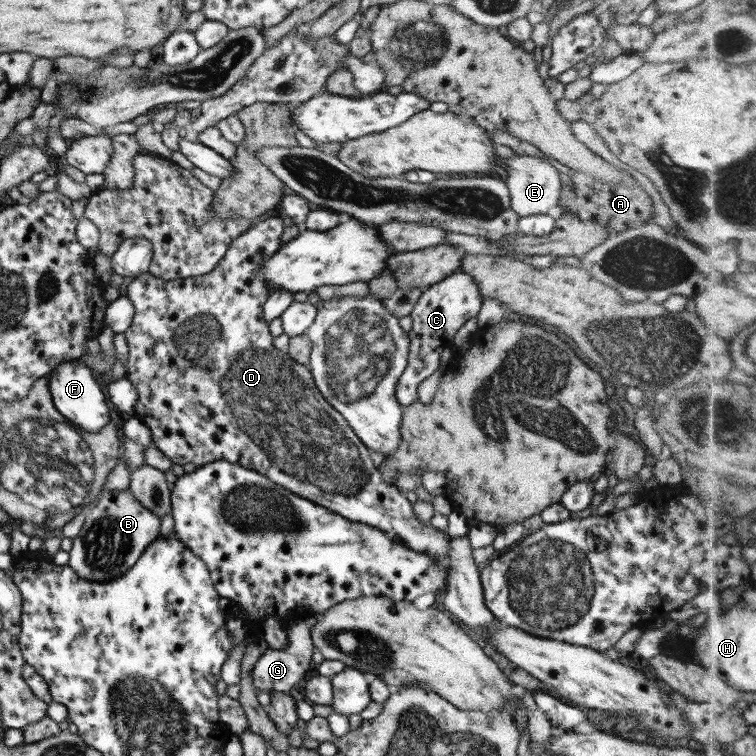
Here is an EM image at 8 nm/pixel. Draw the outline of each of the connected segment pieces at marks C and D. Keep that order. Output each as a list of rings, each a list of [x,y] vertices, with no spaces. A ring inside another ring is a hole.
[[[456,270],[450,276],[424,290],[410,314],[413,323],[412,330],[408,333],[410,354],[408,354],[406,369],[395,386],[396,398],[403,407],[417,402],[418,387],[438,370],[440,356],[444,348],[448,346],[447,343],[452,342],[458,330],[470,318],[477,317],[482,304],[478,283],[475,283],[475,280],[462,270]]]
[[[271,216],[263,221],[255,221],[250,229],[235,238],[228,247],[226,254],[217,264],[214,270],[199,277],[177,278],[169,281],[158,278],[152,273],[144,273],[134,278],[126,290],[126,296],[132,302],[136,312],[130,328],[124,332],[128,344],[128,377],[138,393],[135,404],[135,414],[141,422],[148,426],[151,438],[155,446],[169,458],[172,464],[195,464],[196,467],[207,465],[214,461],[228,461],[250,470],[255,470],[267,476],[277,485],[287,488],[290,492],[307,498],[320,506],[325,506],[333,513],[341,514],[344,518],[354,522],[363,522],[370,526],[383,530],[386,534],[398,536],[409,547],[417,551],[428,553],[433,559],[440,561],[443,567],[449,567],[449,540],[451,537],[443,530],[434,528],[429,523],[420,522],[414,514],[410,501],[406,499],[405,493],[401,492],[395,485],[388,484],[376,469],[370,459],[368,447],[360,441],[350,429],[347,420],[323,397],[316,388],[313,376],[306,365],[294,362],[288,354],[280,352],[274,347],[274,338],[270,334],[269,323],[263,318],[263,307],[269,295],[269,286],[264,279],[259,277],[259,268],[263,266],[263,260],[272,256],[280,250],[283,245],[281,238],[284,234],[283,220],[280,216]]]

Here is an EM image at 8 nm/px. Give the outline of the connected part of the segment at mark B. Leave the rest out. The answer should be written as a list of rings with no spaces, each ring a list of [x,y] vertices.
[[[129,489],[102,491],[96,504],[86,514],[84,524],[77,537],[73,539],[73,547],[69,551],[67,564],[80,578],[86,580],[106,582],[120,578],[134,566],[144,549],[159,536],[160,529],[161,518],[142,505]]]

